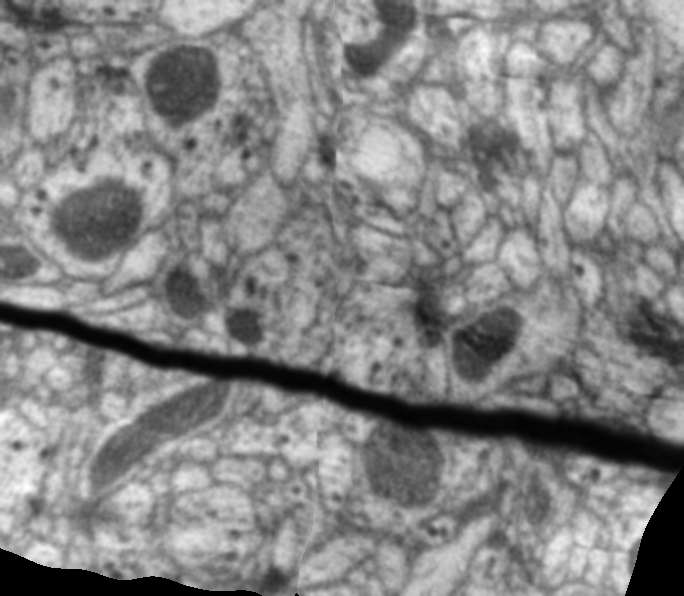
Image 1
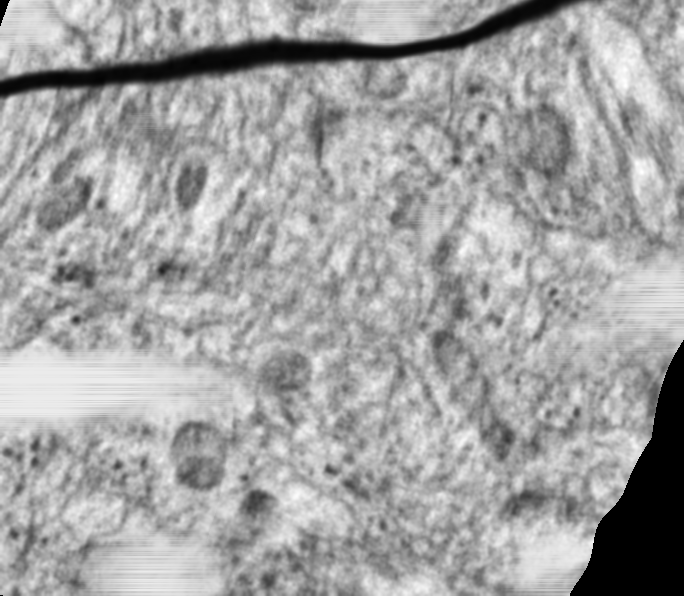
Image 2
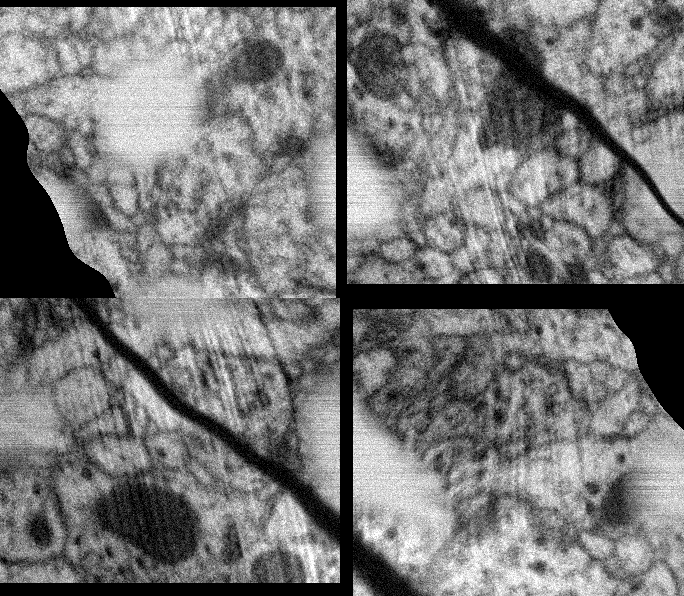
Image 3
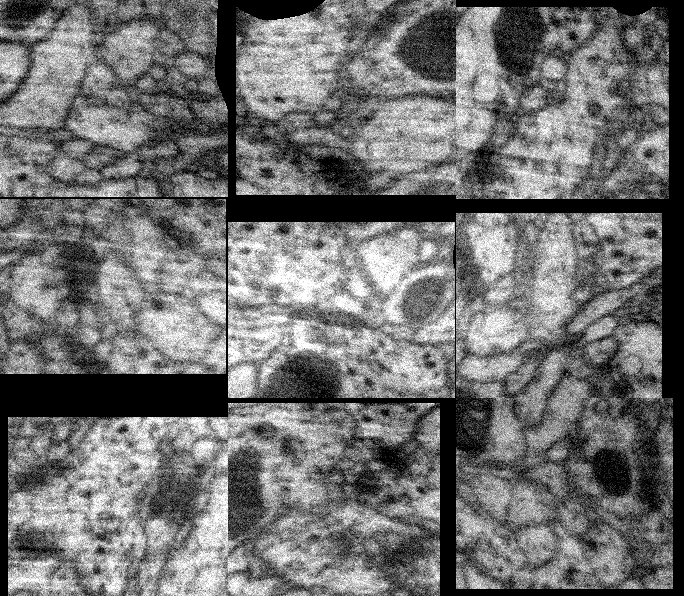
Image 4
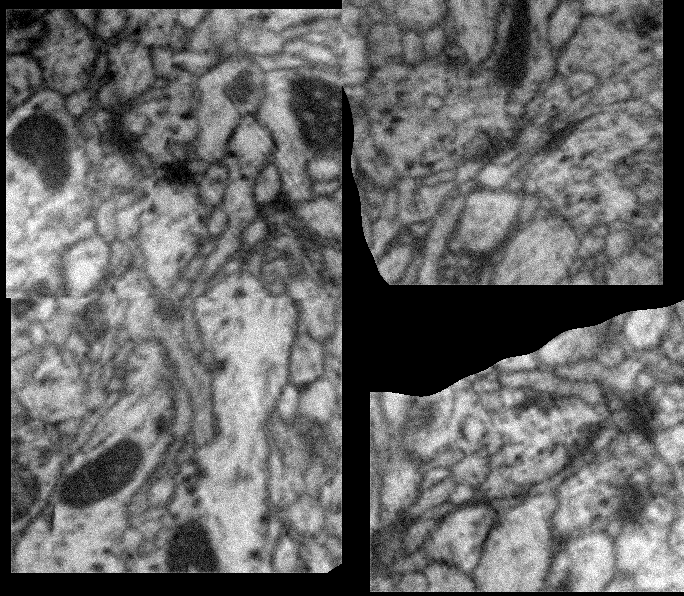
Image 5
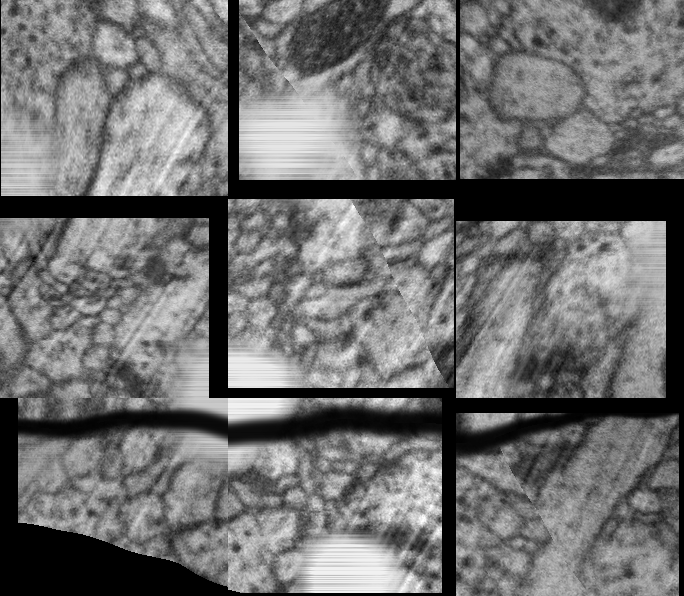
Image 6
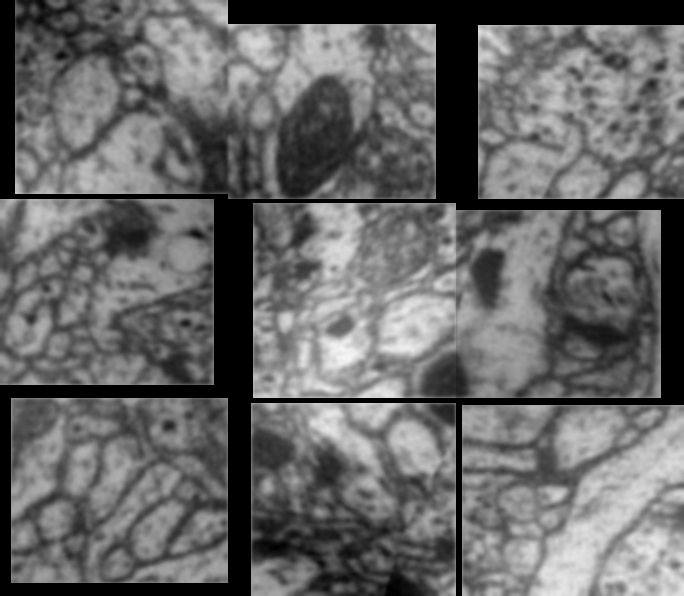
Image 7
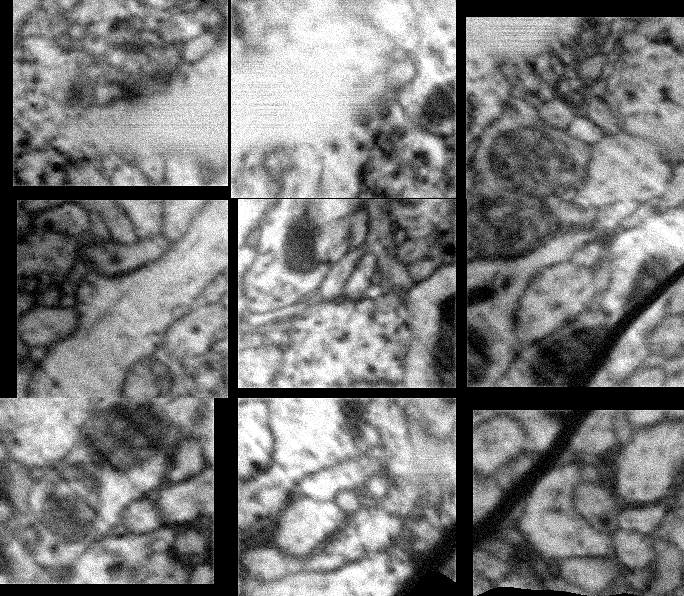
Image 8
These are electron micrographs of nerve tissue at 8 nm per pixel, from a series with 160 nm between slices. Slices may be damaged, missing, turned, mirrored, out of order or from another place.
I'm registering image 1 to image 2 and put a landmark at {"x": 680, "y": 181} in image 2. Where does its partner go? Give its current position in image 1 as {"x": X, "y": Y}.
{"x": 397, "y": 590}

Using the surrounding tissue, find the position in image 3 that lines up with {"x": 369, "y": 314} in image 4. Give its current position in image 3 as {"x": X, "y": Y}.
{"x": 247, "y": 541}

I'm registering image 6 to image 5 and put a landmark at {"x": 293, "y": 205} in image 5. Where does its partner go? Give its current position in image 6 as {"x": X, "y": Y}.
{"x": 39, "y": 310}

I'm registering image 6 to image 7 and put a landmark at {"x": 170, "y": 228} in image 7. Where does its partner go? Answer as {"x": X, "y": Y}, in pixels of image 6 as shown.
{"x": 171, "y": 255}

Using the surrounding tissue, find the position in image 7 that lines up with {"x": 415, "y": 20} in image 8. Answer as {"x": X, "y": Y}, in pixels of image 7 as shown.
{"x": 279, "y": 45}

